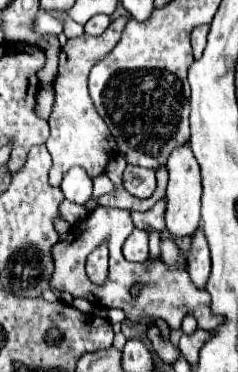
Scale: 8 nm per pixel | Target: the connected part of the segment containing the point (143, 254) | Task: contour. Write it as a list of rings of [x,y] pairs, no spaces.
[[[134,228],[130,238],[124,244],[124,258],[130,262],[146,262],[148,260],[148,234],[144,230]]]

